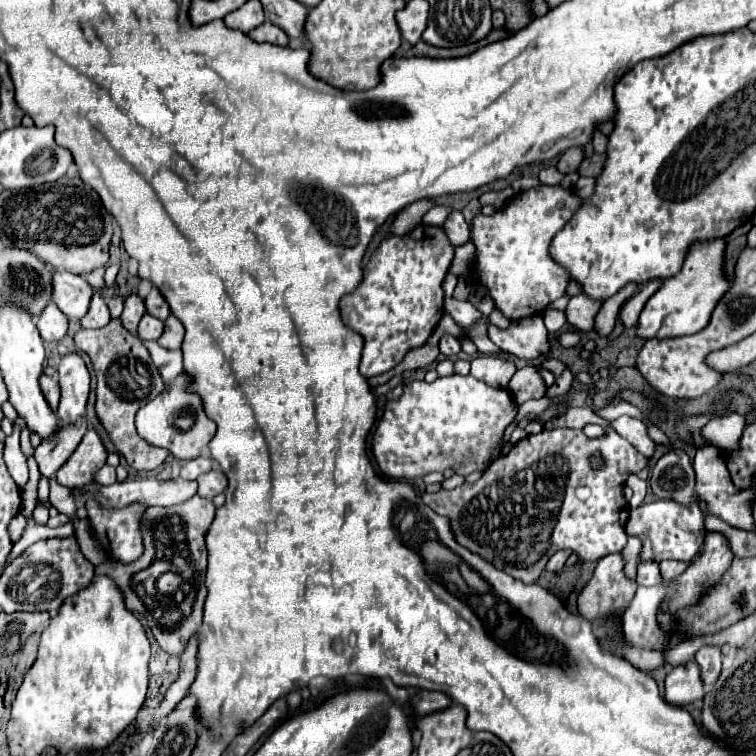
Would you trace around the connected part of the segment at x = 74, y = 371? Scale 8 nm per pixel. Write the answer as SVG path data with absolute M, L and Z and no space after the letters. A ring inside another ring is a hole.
M67 353L63 355L57 371L61 385L61 403L57 413L61 417L61 423L75 423L85 415L91 383L89 369L79 353Z

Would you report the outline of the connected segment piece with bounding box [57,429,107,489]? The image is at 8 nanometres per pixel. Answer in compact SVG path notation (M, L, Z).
M89 429L75 453L57 471L57 481L69 489L81 489L87 483L93 483L93 475L105 465L105 459L107 449L99 433L95 429Z

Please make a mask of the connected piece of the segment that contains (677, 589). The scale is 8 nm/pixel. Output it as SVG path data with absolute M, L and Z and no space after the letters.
M707 533L701 555L695 563L689 563L687 571L667 587L667 597L661 609L667 609L667 605L671 605L675 611L679 607L695 603L699 597L697 593L701 593L705 585L713 585L729 569L731 561L733 553L729 541L721 533Z

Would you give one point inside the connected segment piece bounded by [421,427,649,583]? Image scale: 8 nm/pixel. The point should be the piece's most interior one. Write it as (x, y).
(543, 497)

